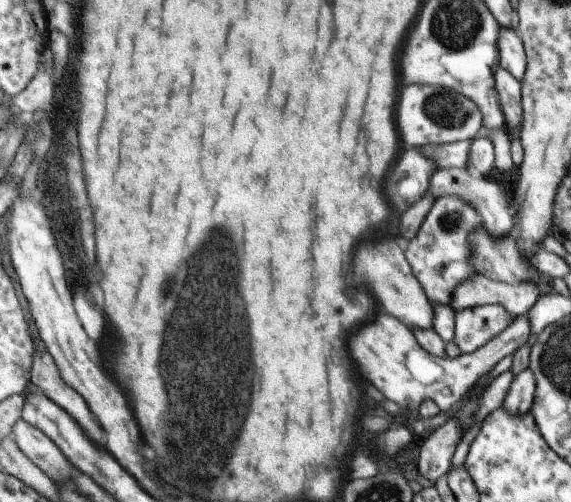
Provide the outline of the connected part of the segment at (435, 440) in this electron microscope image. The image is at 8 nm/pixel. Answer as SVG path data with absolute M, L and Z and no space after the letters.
M452 417L419 445L418 468L420 473L434 484L444 475L448 476L453 469L453 459L459 443L462 443L465 427L456 417Z

